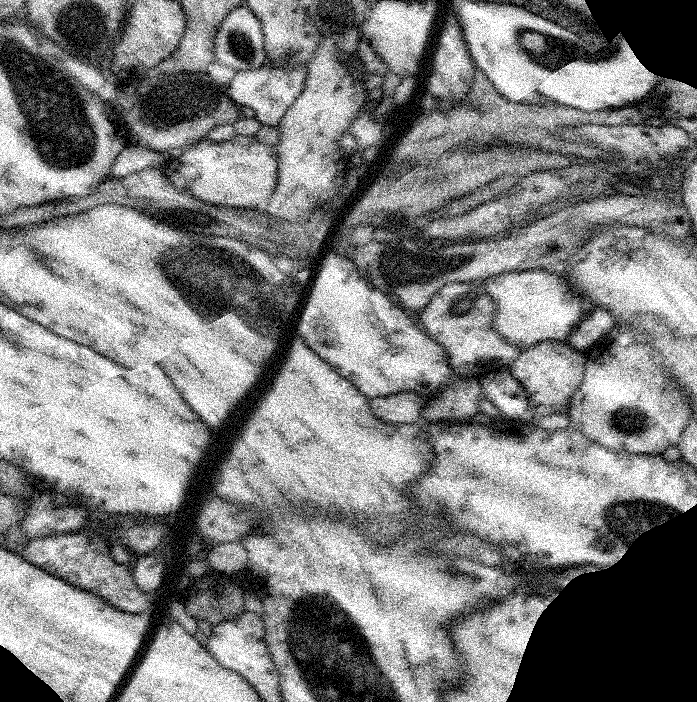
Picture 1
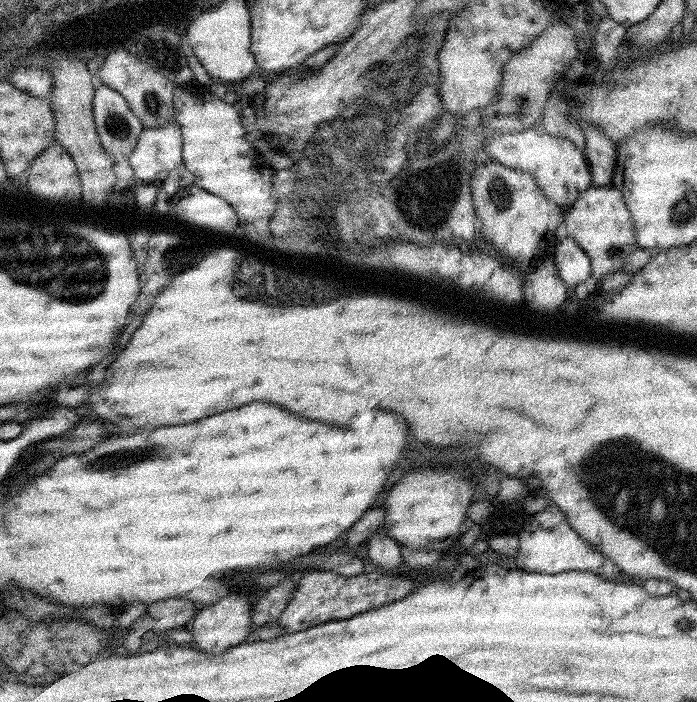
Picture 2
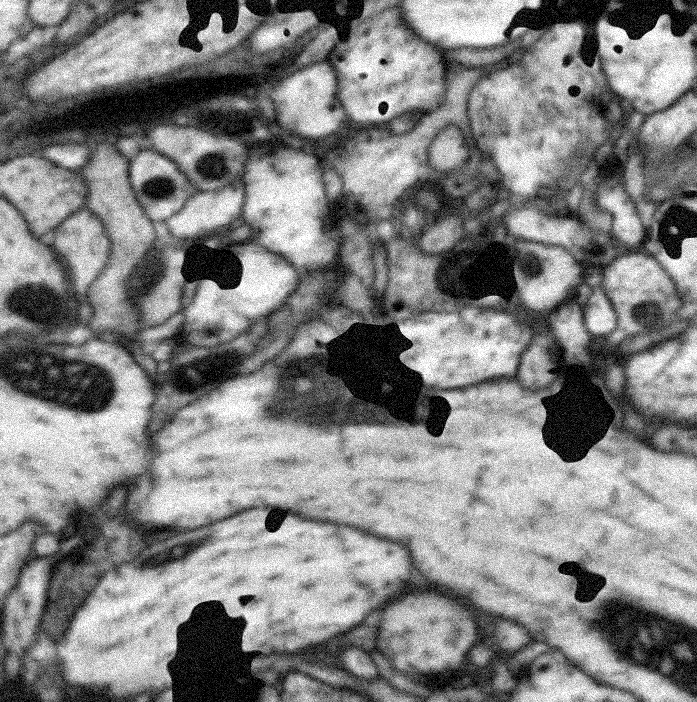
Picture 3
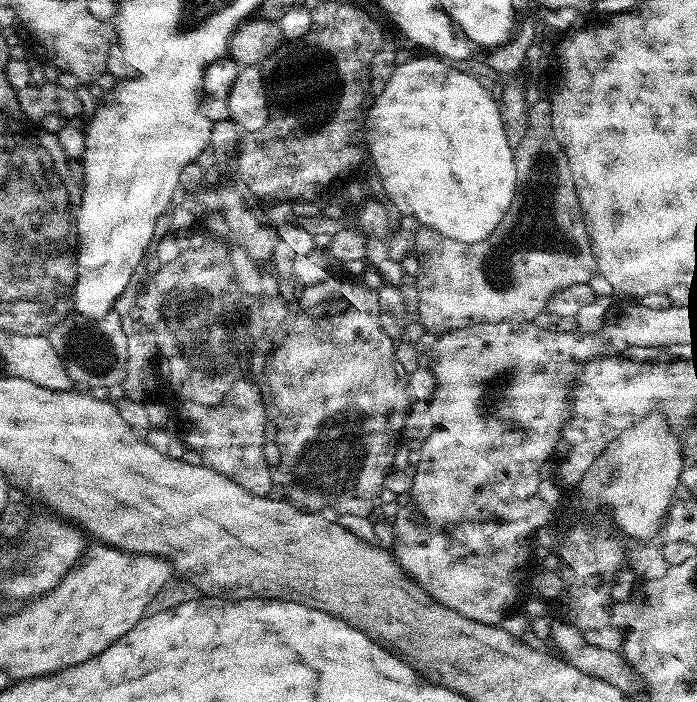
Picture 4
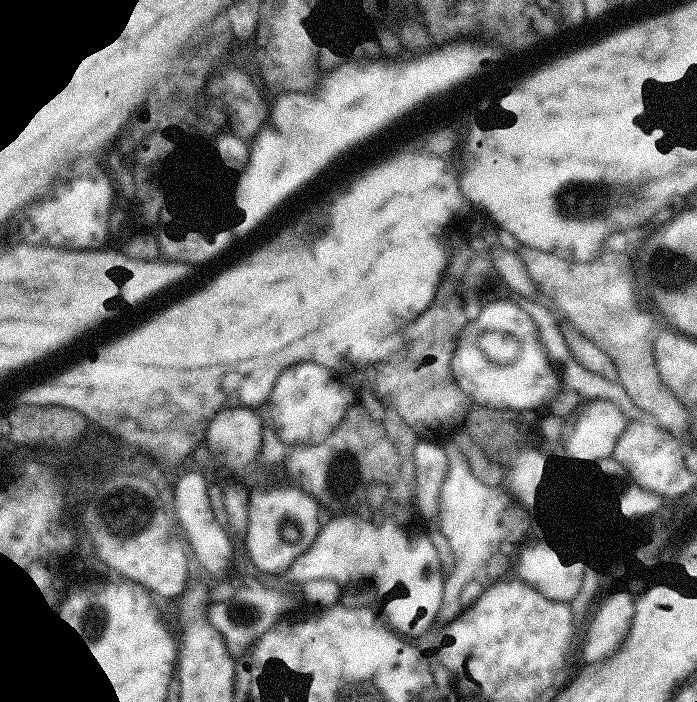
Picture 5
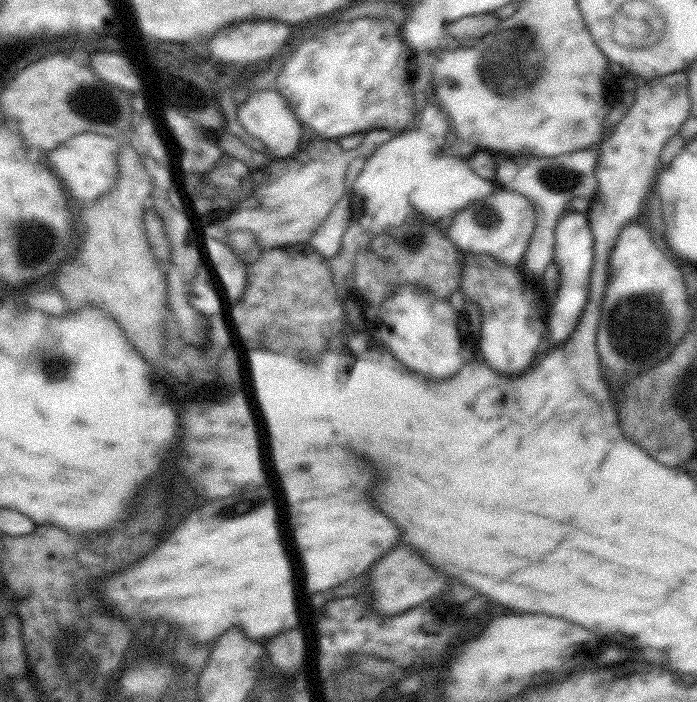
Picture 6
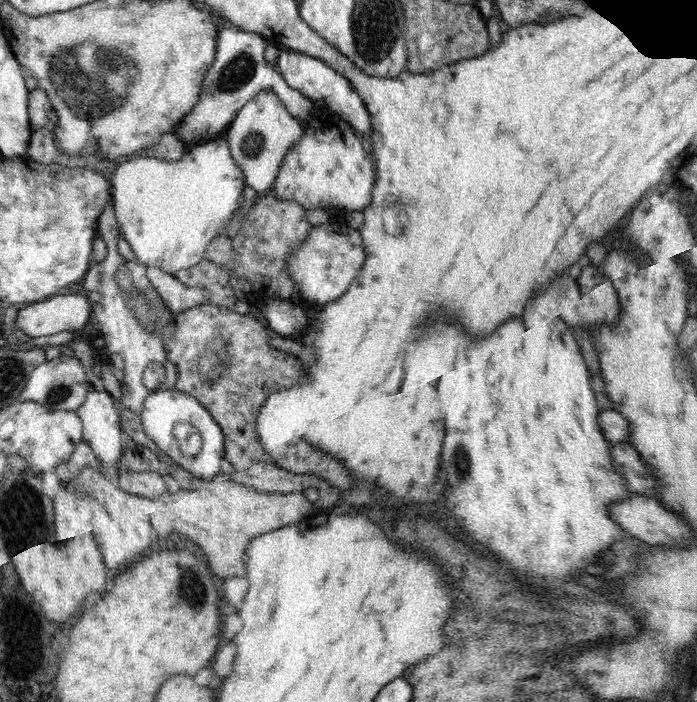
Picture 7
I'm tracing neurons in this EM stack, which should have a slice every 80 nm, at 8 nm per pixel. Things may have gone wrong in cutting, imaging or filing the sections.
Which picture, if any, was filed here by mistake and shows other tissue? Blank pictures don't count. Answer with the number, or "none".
4

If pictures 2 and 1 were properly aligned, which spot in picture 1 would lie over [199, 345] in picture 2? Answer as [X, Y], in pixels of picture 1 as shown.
[103, 280]

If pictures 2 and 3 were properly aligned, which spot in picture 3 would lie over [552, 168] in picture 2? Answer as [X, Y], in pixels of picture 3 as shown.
[582, 245]

